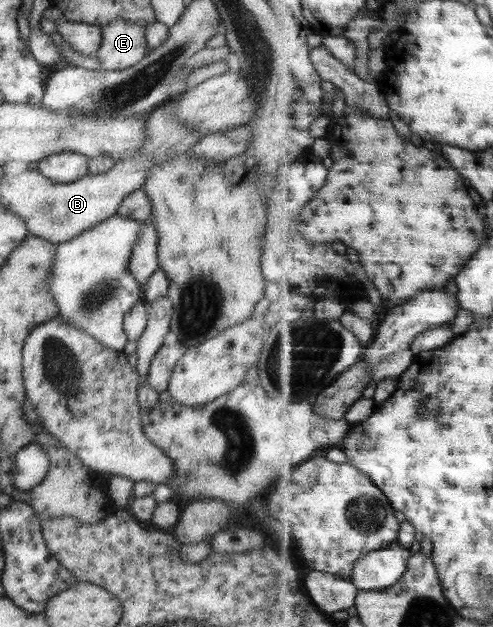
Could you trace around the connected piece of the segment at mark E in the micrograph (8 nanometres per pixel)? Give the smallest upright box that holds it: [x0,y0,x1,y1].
[95,18,148,70]

